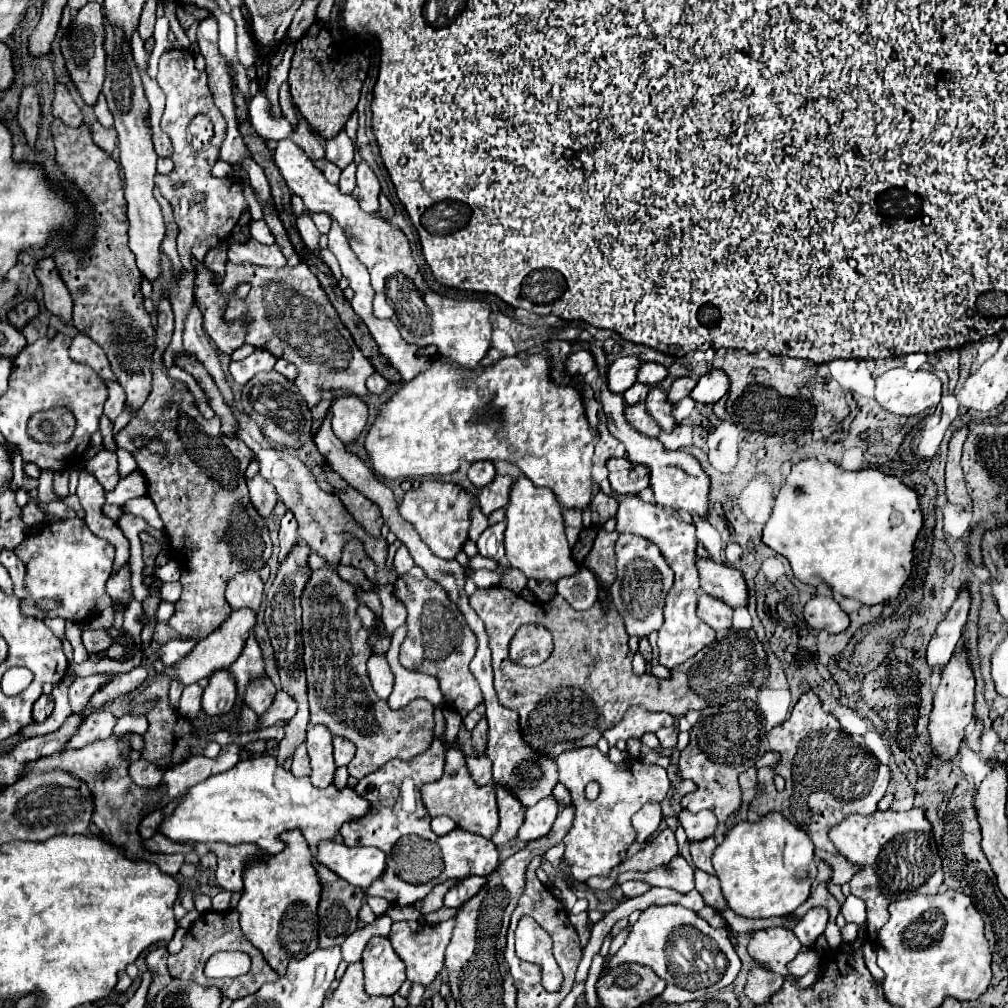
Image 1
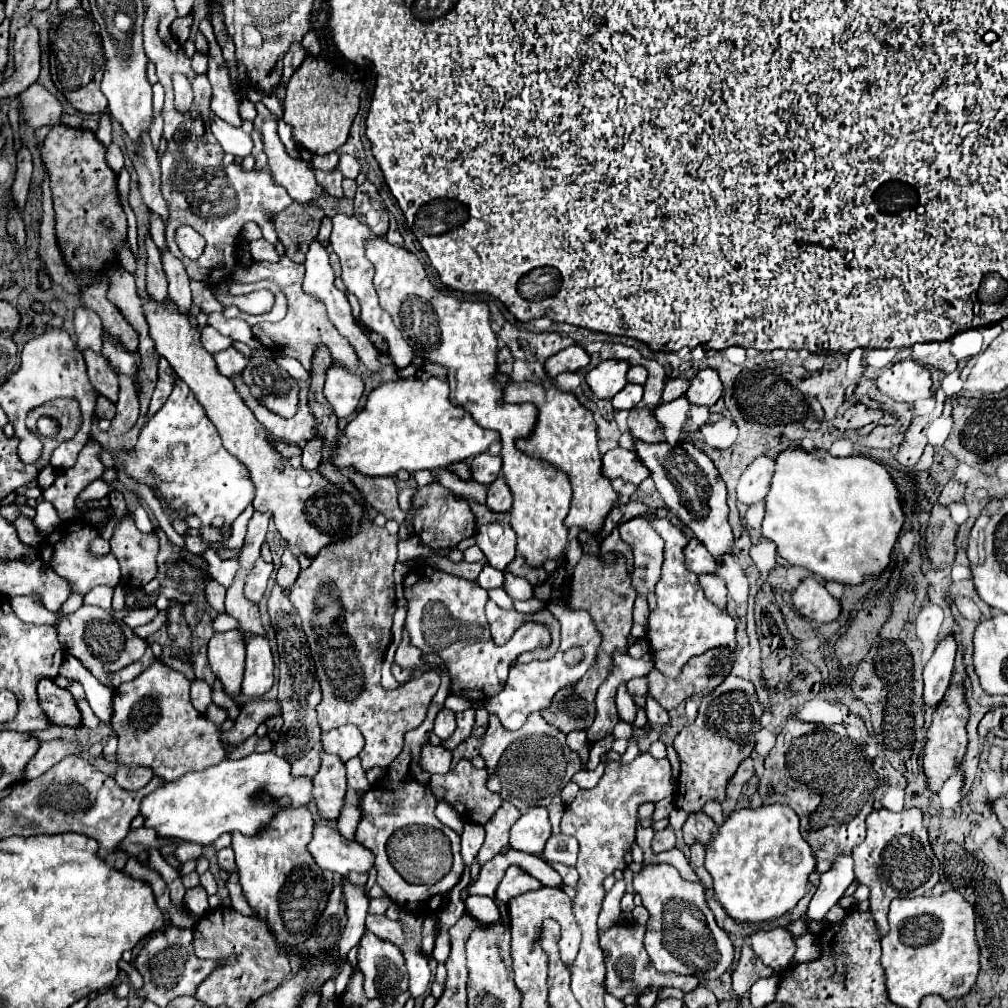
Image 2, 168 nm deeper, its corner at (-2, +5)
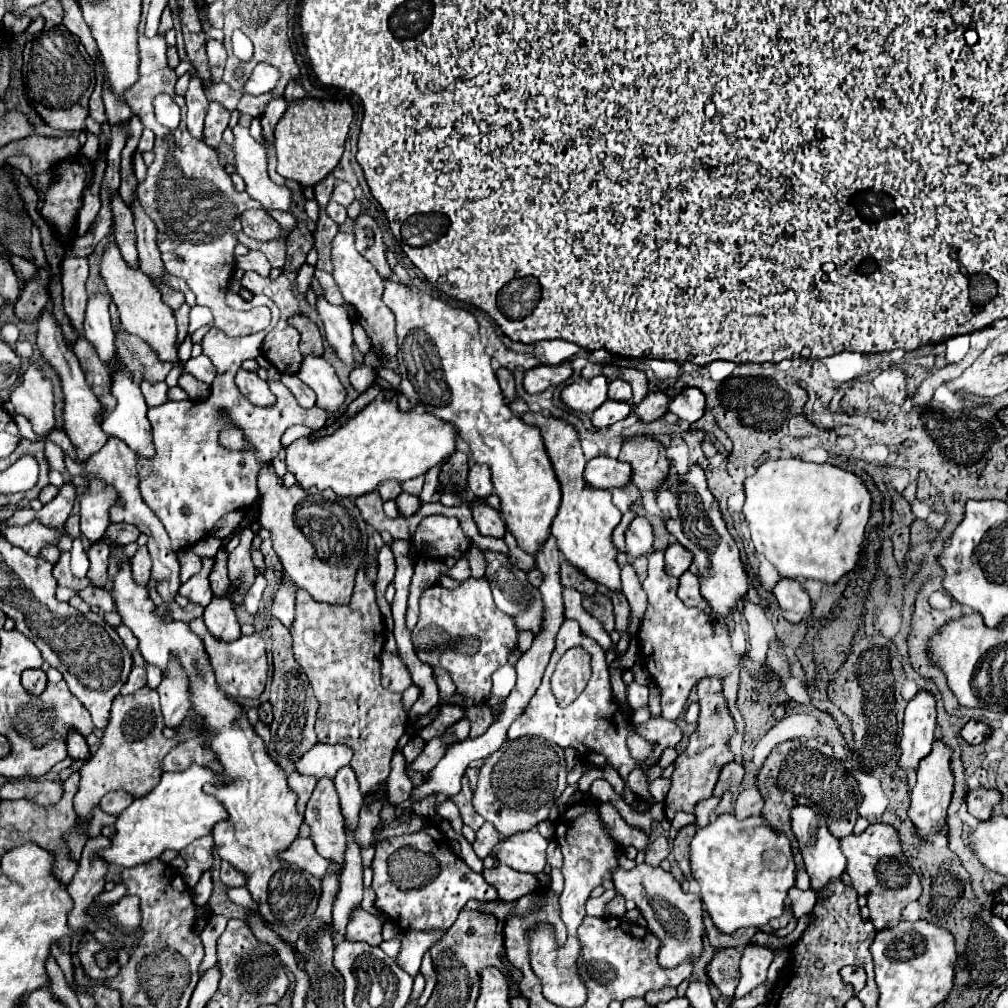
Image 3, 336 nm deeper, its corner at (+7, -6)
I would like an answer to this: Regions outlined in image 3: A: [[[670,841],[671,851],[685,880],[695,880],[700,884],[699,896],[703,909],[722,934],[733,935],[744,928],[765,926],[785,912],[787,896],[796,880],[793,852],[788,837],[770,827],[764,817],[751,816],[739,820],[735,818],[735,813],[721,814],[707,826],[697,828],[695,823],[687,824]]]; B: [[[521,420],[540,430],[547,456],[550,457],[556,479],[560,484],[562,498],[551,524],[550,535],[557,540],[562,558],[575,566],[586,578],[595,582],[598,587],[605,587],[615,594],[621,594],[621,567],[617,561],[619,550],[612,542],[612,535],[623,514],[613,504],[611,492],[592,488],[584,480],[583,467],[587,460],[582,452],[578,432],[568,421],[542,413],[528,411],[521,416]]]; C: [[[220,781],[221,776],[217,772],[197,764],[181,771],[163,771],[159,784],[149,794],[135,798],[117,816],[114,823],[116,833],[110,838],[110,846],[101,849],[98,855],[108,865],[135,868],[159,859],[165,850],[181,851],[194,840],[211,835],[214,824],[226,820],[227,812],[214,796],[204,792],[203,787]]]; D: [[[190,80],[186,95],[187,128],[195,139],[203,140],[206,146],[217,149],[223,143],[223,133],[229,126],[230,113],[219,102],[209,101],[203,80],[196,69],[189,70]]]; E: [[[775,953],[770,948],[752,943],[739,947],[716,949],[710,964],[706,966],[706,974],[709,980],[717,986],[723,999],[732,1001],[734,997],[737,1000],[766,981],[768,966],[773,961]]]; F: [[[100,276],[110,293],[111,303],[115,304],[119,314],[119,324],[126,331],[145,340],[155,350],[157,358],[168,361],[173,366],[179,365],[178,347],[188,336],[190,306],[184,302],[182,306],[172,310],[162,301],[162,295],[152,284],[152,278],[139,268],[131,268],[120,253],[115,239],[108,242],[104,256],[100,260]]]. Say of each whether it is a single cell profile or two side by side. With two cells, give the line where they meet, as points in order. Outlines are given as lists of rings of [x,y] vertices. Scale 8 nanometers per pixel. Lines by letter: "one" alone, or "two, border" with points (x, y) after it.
A: two, border (697, 828), (689, 843), (688, 858), (693, 879)
B: one
C: one
D: two, border (209, 101), (207, 112), (203, 119), (203, 139)
E: two, border (743, 946), (738, 967), (739, 980), (733, 990), (733, 996)
F: two, border (173, 311), (176, 329), (177, 347)

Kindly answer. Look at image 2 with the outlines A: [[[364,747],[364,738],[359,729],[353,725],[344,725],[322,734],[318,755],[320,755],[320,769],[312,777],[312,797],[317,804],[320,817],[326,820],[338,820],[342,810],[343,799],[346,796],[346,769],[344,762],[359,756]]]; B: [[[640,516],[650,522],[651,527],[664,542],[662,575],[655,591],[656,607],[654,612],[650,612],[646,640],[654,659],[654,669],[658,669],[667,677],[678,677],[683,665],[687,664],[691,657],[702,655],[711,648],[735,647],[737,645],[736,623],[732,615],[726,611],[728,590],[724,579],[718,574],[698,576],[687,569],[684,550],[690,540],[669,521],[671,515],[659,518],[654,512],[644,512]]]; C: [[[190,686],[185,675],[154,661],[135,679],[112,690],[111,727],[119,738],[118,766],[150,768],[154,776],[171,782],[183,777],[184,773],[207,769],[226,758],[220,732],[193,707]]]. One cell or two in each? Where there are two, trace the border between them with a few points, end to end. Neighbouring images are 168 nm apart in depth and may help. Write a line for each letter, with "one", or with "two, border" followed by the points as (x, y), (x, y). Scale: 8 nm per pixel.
A: two, border (320, 747), (332, 754), (344, 761)
B: two, border (698, 576), (698, 585), (703, 593), (715, 605), (725, 610)
C: one

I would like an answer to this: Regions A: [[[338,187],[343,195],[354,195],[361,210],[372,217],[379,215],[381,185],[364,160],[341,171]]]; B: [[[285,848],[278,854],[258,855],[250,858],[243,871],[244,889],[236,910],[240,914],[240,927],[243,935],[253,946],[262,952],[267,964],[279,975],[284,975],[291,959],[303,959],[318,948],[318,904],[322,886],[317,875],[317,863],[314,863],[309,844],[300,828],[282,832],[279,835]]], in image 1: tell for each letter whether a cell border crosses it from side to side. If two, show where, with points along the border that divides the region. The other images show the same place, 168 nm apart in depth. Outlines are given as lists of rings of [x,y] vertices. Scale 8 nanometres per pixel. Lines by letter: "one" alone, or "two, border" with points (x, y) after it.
A: two, border (356, 165), (355, 180), (354, 194)
B: one

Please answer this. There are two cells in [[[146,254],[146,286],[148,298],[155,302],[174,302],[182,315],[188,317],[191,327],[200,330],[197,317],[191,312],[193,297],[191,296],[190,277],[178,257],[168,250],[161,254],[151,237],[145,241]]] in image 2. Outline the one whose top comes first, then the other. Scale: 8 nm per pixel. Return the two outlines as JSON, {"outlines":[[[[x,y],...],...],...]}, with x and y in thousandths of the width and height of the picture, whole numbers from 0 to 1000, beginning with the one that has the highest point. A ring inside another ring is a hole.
{"outlines":[[[[149,234],[146,235],[144,244],[147,253],[145,261],[147,296],[154,300],[163,301],[167,298],[167,280],[162,267],[161,252]]],[[[167,248],[161,252],[161,260],[164,274],[167,280],[167,298],[173,300],[181,313],[187,314],[189,324],[198,327],[195,314],[189,310],[191,295],[189,294],[188,275],[184,270],[184,265],[177,255]]]]}

